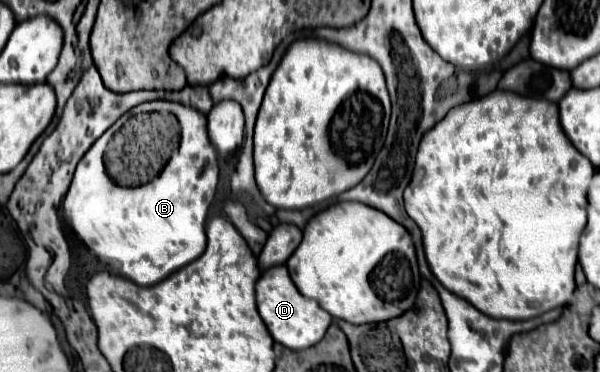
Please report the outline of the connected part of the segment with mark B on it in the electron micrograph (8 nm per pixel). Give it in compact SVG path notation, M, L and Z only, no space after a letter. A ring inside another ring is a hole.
M166 102L166 110L174 112L174 116L178 116L178 122L182 124L182 144L178 152L172 154L172 158L168 160L168 164L164 166L158 178L146 184L146 188L114 188L114 184L106 180L106 172L102 172L102 148L106 148L106 138L100 138L80 160L72 186L62 202L64 220L80 236L80 240L102 262L106 262L112 272L122 274L140 286L150 286L164 280L172 272L194 262L204 252L207 244L204 226L206 226L210 202L216 194L216 184L220 174L218 154L216 148L210 144L206 132L206 116L178 102Z

